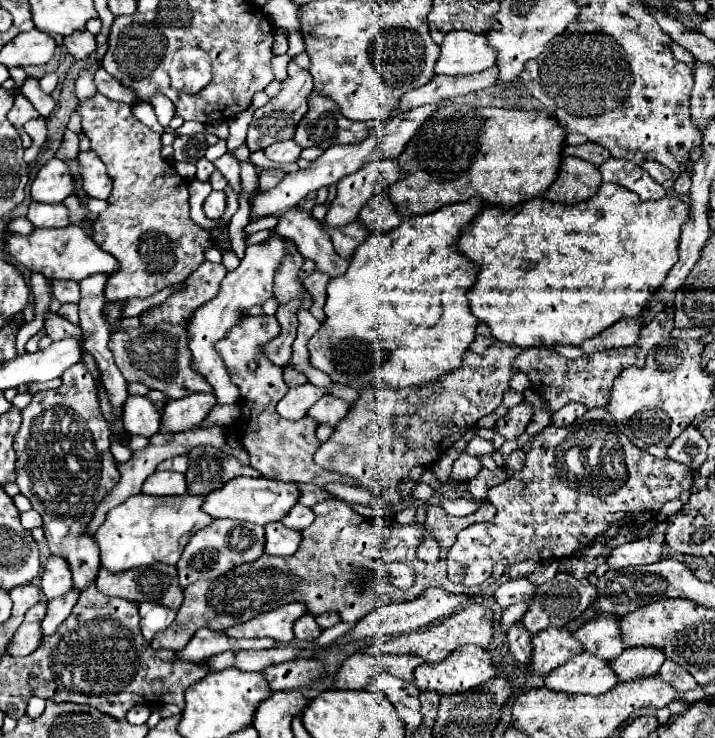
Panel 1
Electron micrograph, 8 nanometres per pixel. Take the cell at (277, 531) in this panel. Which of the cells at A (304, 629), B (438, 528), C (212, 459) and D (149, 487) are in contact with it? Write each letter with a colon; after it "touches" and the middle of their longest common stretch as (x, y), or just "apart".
A: apart
B: touches (288, 555)
C: apart
D: apart

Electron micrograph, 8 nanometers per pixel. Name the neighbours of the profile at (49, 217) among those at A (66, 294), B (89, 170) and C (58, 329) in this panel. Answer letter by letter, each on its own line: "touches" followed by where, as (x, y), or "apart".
A: apart
B: apart
C: apart

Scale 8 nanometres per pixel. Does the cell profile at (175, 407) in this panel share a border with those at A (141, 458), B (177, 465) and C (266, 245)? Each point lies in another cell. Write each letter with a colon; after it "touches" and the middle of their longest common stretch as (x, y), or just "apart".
A: touches (179, 431)
B: apart
C: touches (215, 398)

